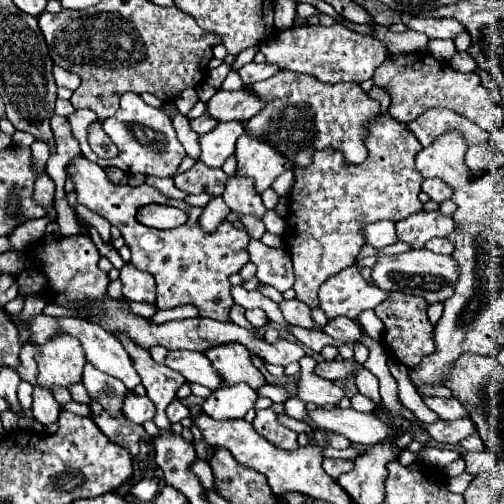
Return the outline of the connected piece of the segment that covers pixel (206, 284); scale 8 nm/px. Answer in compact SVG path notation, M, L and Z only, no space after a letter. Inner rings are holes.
M79 155L67 165L67 173L75 181L79 205L85 205L87 209L95 211L97 215L107 219L111 225L115 225L121 231L125 245L131 249L131 263L139 271L147 271L153 275L153 279L157 281L159 309L195 305L199 309L199 317L209 317L215 321L231 321L229 311L235 305L235 301L231 297L229 275L239 273L241 267L249 263L247 231L235 227L229 221L223 221L215 233L207 233L199 227L199 217L203 213L203 207L193 207L185 201L169 199L147 183L137 185L137 187L111 183L105 171L99 165L91 163L89 159L83 159L83 155ZM149 203L179 207L189 213L189 221L183 227L177 227L171 231L145 227L135 219L135 213L139 207L145 207Z

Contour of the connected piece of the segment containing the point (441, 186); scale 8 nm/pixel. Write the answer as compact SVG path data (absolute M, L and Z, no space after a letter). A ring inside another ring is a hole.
M425 179L421 183L421 189L437 203L443 203L445 199L449 199L453 195L453 189L447 183L443 183L441 179Z

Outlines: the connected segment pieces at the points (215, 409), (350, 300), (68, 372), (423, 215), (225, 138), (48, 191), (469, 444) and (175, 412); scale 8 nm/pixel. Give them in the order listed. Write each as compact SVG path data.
M235 385L235 387L221 387L213 391L205 403L203 413L207 413L213 419L225 421L225 419L243 419L249 409L253 409L257 401L257 393L251 391L247 385Z
M349 267L339 275L327 279L319 289L319 307L329 319L345 315L355 319L361 311L373 309L387 299L389 291L371 287L359 273L357 267Z
M65 333L51 337L47 343L39 345L39 353L35 355L39 377L39 387L51 389L55 385L69 387L81 381L85 353L81 343Z
M419 211L403 221L397 221L397 235L401 241L421 249L433 237L447 237L455 229L451 215L441 215L439 211Z
M219 122L213 131L199 137L201 161L213 169L223 167L227 157L235 153L235 141L241 133L244 133L243 123Z
M41 175L39 183L35 183L35 199L47 207L47 215L51 217L57 213L53 207L49 207L53 193L55 193L55 183L47 175Z
M469 435L469 437L465 437L465 439L461 441L461 447L463 447L465 451L483 451L483 449L485 449L483 441L479 439L479 435Z
M173 401L169 407L167 407L167 417L171 419L171 423L179 423L181 419L189 417L189 409L181 403L181 401Z

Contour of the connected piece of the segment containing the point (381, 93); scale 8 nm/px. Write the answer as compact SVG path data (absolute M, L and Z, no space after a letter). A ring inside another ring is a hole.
M373 87L371 91L369 91L371 95L373 95L373 99L377 99L379 103L381 103L381 111L387 111L389 109L389 103L391 103L391 95L385 91L385 89L381 89L381 87Z

